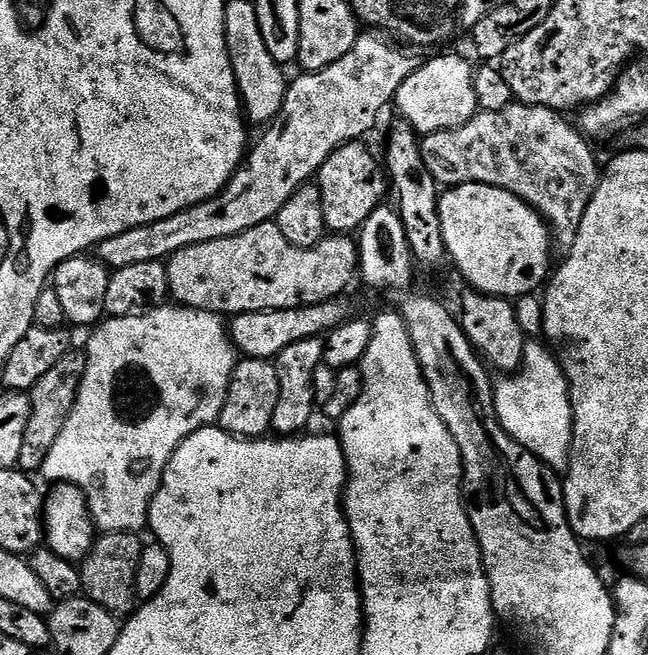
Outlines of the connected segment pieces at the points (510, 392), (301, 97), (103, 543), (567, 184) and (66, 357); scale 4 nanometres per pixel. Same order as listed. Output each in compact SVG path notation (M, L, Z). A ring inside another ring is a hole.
M525 343L524 361L518 371L505 375L501 379L504 381L495 385L496 414L500 425L523 448L533 452L548 467L564 470L572 452L572 399L559 360L541 344Z
M360 35L356 39L354 50L350 50L346 58L338 58L334 66L326 66L326 70L321 72L304 72L296 81L293 79L289 83L282 110L263 129L264 137L257 144L255 141L251 145L243 164L236 169L222 191L206 202L182 210L170 218L162 218L146 226L134 226L134 230L126 230L126 234L114 234L114 238L106 238L96 245L95 259L107 264L112 270L139 266L142 262L164 262L178 250L186 250L186 246L198 246L198 242L215 242L217 238L230 238L234 234L242 234L242 230L275 221L278 210L282 210L290 197L319 173L322 162L326 162L326 158L330 158L334 150L338 150L343 144L363 141L364 135L379 122L384 107L387 104L389 107L395 101L398 86L402 86L402 82L406 82L406 78L410 78L410 74L414 74L418 67L418 60L411 54L413 55L411 51L389 42L383 35Z
M106 532L97 535L87 556L78 564L83 595L117 618L131 616L138 607L138 558L142 558L145 546L145 541L140 538L135 532Z
M519 102L508 104L497 112L477 111L476 115L470 118L470 122L462 126L438 130L423 137L420 142L422 162L426 162L426 170L434 174L437 184L441 186L489 184L514 194L545 220L548 231L552 233L555 251L566 254L574 246L574 238L578 238L582 214L586 214L586 206L590 206L594 190L598 190L602 168L601 165L596 165L596 156L591 148L593 145L584 133L579 127L572 125L571 128L564 120L567 119L559 112Z
M70 350L66 354L62 354L62 358L39 382L34 382L31 392L28 393L30 422L26 425L22 451L18 454L19 471L25 474L36 474L43 469L46 454L50 454L54 442L58 442L58 434L62 434L62 426L66 426L66 422L74 410L87 365L88 357L83 351Z

